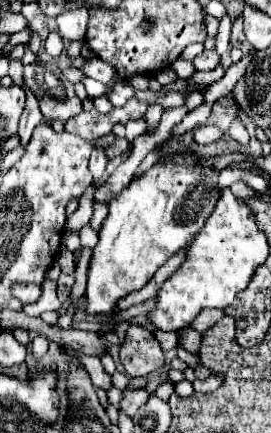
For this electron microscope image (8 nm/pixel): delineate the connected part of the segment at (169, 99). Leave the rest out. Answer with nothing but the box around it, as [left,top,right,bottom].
[156,93,186,109]

